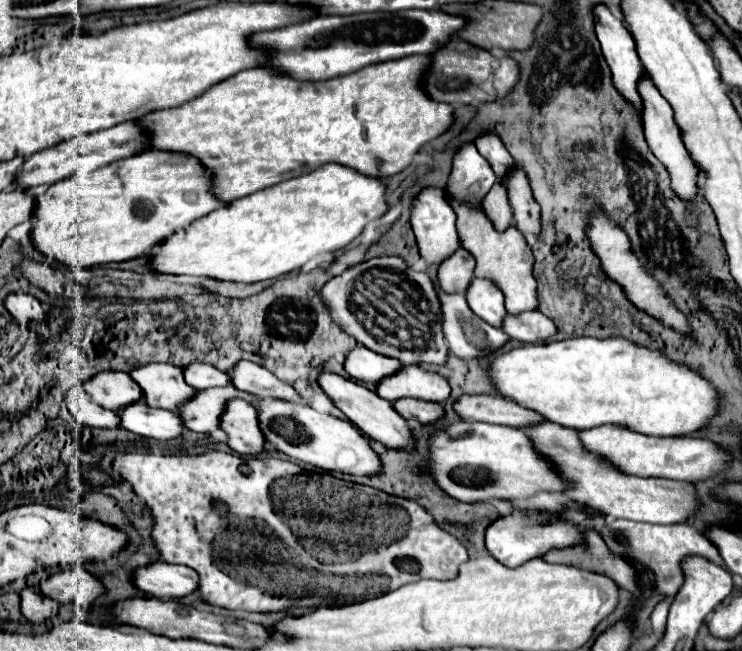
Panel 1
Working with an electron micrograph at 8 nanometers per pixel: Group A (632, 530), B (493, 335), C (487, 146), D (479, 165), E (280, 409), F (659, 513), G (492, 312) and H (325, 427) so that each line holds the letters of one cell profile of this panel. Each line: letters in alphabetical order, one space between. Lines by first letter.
A
B
C
D
E H
F
G

